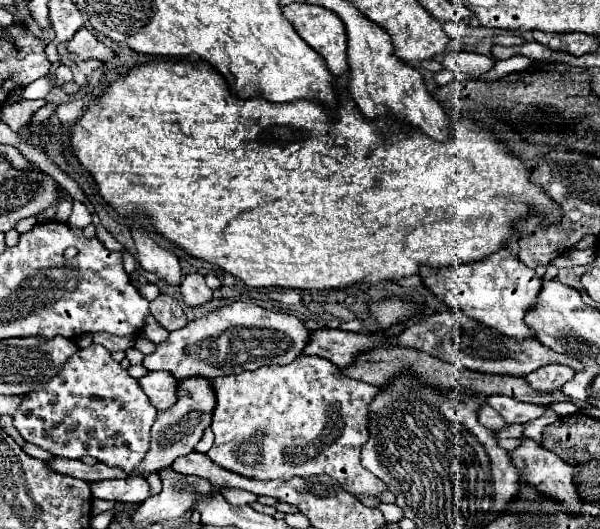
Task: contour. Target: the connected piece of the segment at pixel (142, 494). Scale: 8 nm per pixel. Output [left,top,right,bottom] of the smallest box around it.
[90,475,150,503]

